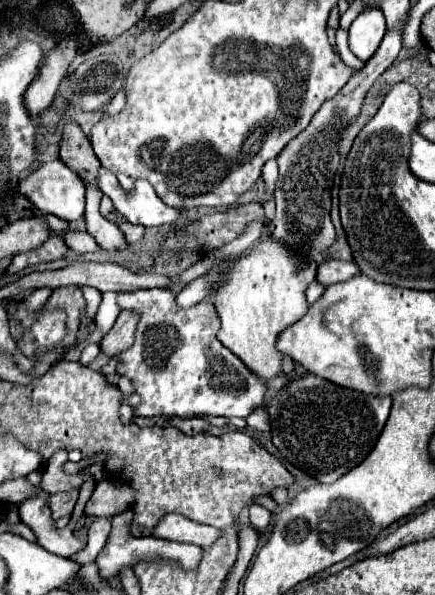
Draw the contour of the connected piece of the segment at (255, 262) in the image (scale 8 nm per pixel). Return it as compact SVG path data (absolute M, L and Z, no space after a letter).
M265 238L247 256L235 262L223 286L213 294L213 304L221 320L217 338L261 380L283 374L285 356L275 344L285 328L305 316L309 308L305 288L315 280L315 274L317 264L311 256L293 254L285 250L281 242Z

